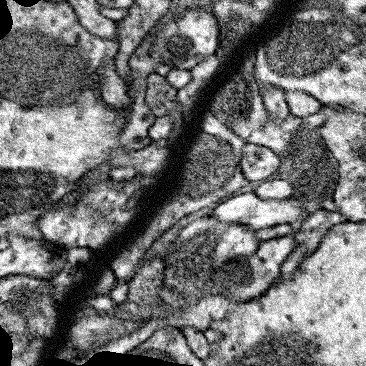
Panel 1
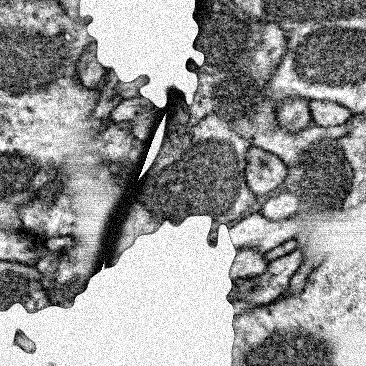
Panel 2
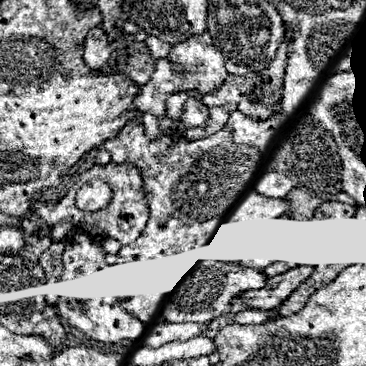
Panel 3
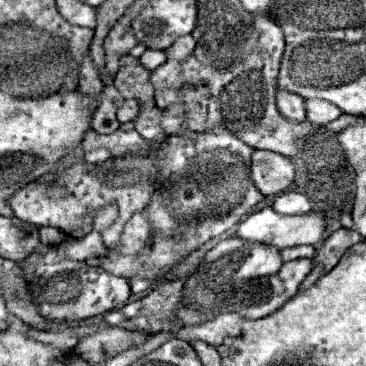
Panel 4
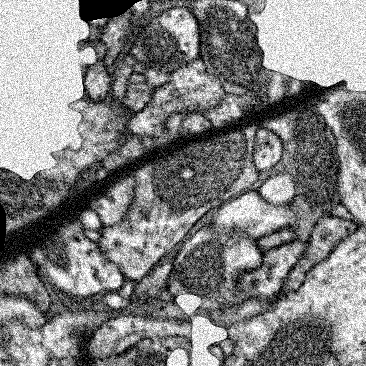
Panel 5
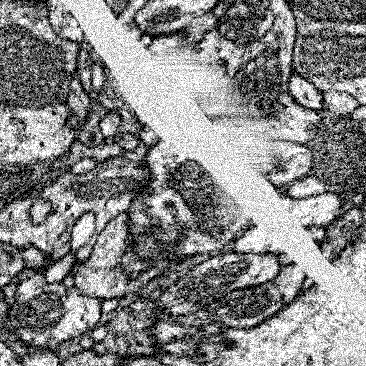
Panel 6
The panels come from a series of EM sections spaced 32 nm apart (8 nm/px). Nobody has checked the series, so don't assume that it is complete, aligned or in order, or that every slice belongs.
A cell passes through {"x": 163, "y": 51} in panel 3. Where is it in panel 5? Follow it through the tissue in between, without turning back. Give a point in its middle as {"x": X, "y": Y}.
{"x": 155, "y": 77}

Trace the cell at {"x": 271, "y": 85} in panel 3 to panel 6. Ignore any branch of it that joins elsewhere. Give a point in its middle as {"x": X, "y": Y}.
{"x": 252, "y": 84}

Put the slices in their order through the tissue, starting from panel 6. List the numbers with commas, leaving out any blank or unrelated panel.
6, 4, 1, 2, 5, 3

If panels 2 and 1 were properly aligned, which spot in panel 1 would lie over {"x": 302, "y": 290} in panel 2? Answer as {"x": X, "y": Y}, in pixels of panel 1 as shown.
{"x": 293, "y": 280}

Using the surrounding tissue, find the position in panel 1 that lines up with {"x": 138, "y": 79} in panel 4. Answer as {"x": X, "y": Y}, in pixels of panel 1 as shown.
{"x": 167, "y": 97}

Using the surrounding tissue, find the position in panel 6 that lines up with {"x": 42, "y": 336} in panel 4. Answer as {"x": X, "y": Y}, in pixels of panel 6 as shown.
{"x": 26, "y": 361}

